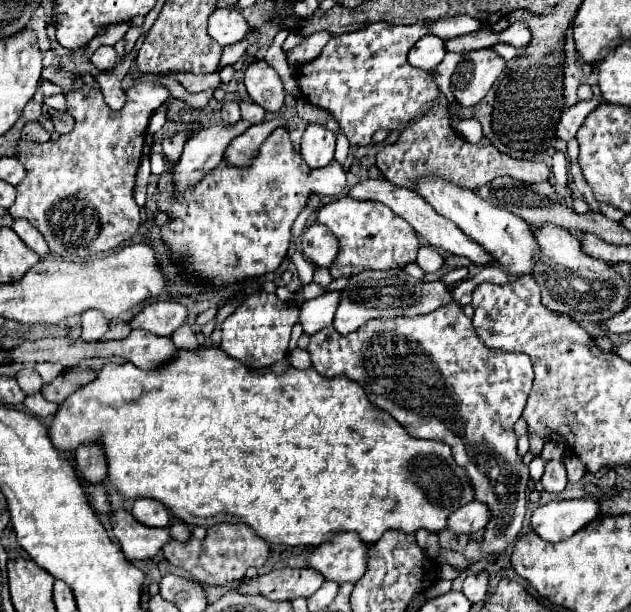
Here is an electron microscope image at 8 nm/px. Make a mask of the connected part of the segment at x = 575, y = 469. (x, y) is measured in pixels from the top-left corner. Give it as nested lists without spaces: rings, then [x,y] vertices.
[[[569,455],[569,457],[565,459],[565,465],[567,465],[569,483],[581,481],[581,477],[585,475],[585,465],[583,465],[583,461],[581,461],[577,455]]]

